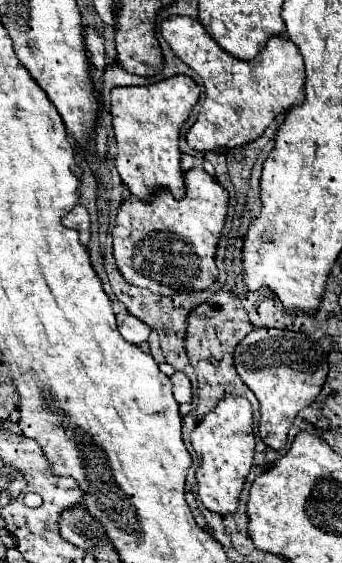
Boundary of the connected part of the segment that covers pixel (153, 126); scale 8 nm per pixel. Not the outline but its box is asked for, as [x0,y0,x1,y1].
[110,76,200,202]

